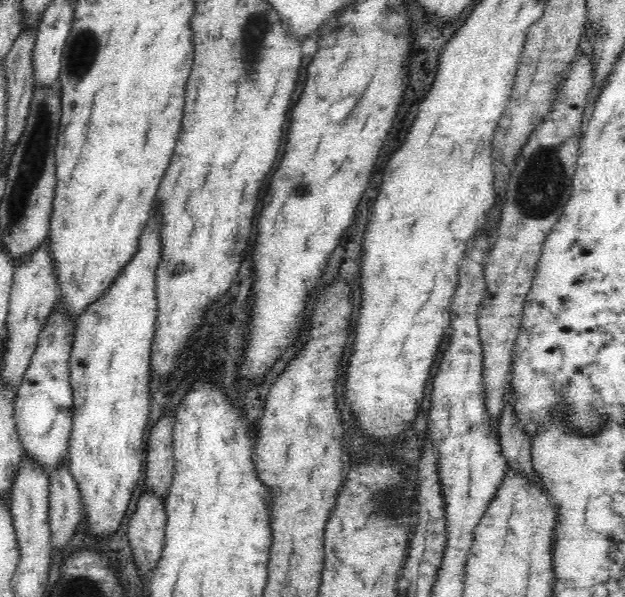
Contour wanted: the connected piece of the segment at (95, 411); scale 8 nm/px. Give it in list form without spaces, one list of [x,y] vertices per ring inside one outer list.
[[[155,200],[148,225],[140,236],[139,250],[113,286],[78,318],[69,358],[74,402],[67,448],[69,472],[77,484],[80,512],[85,510],[93,536],[103,542],[119,528],[146,458],[149,354],[157,322],[154,271],[161,252],[159,228]]]

